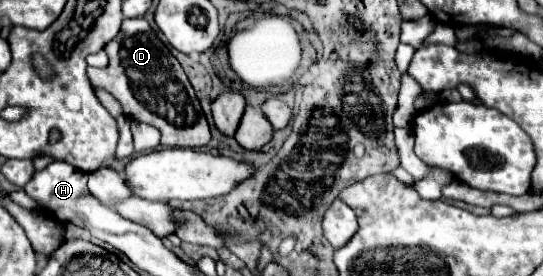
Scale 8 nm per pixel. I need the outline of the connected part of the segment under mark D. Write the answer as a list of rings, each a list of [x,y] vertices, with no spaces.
[[[145,18],[123,20],[119,34],[105,46],[105,52],[109,56],[107,68],[87,68],[93,88],[105,88],[111,92],[119,100],[127,118],[157,128],[165,148],[209,144],[209,124],[183,68],[157,38]]]

